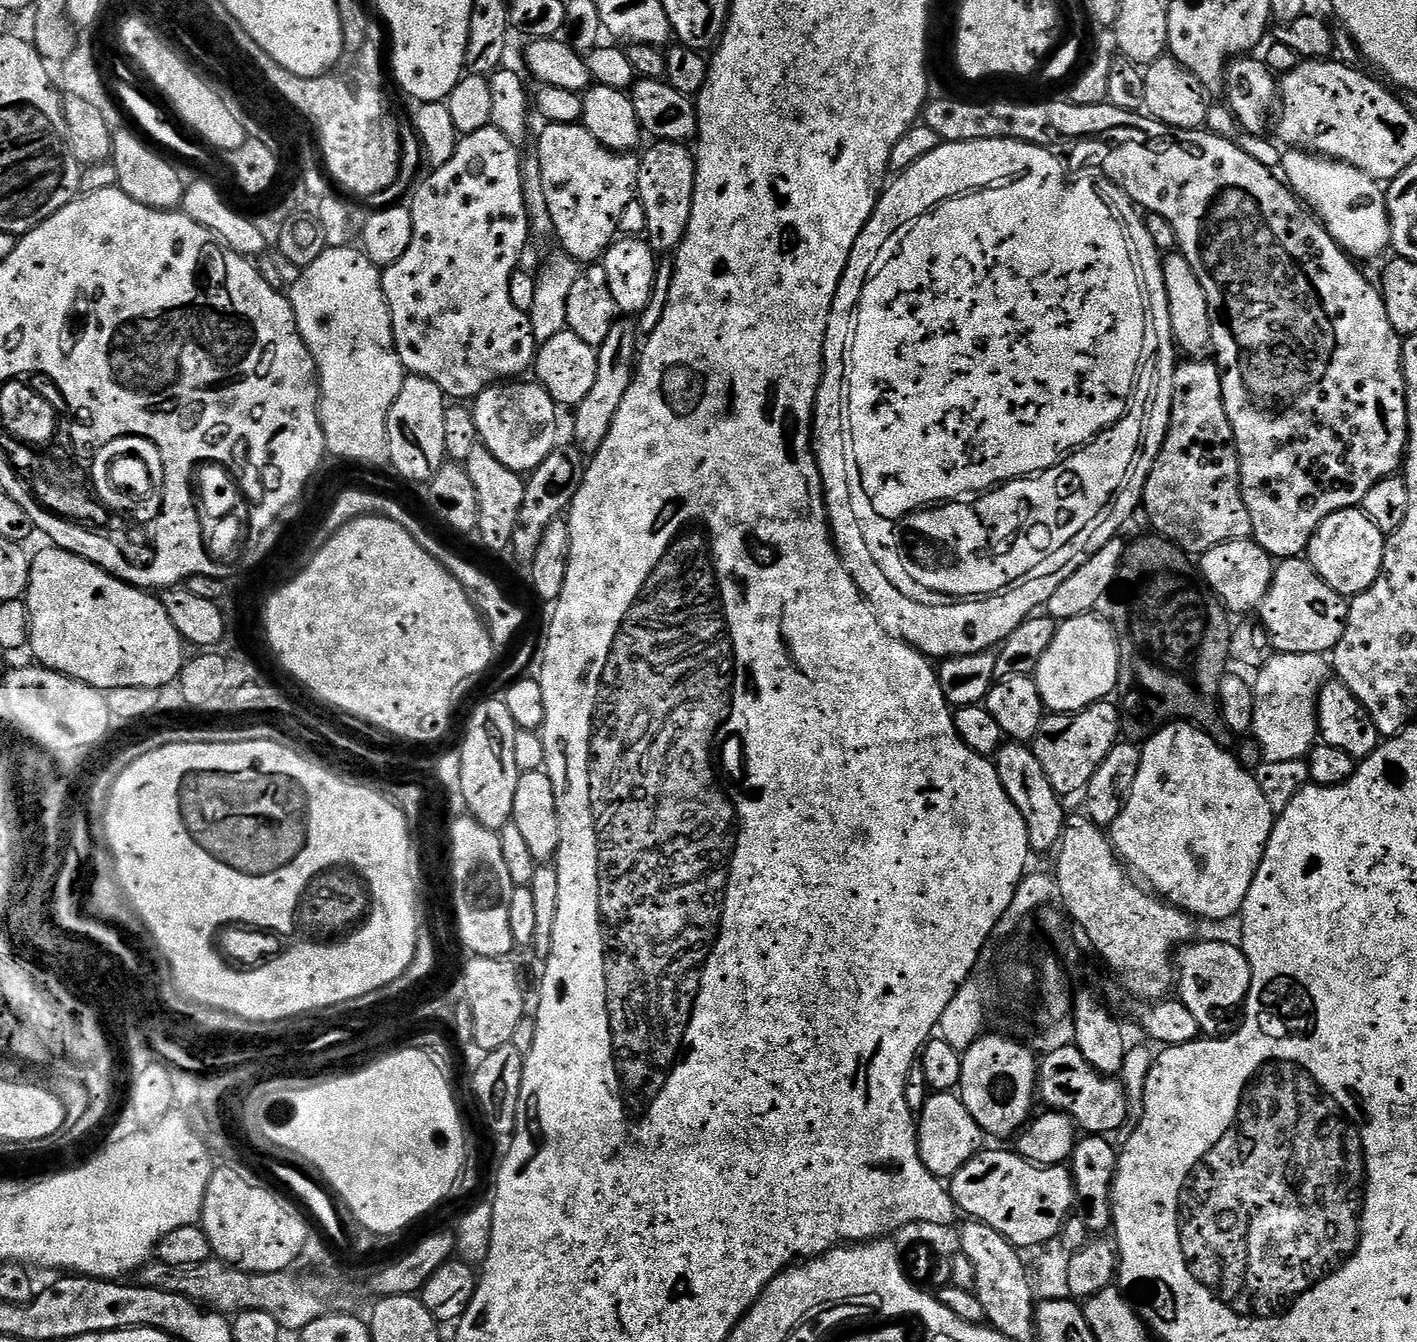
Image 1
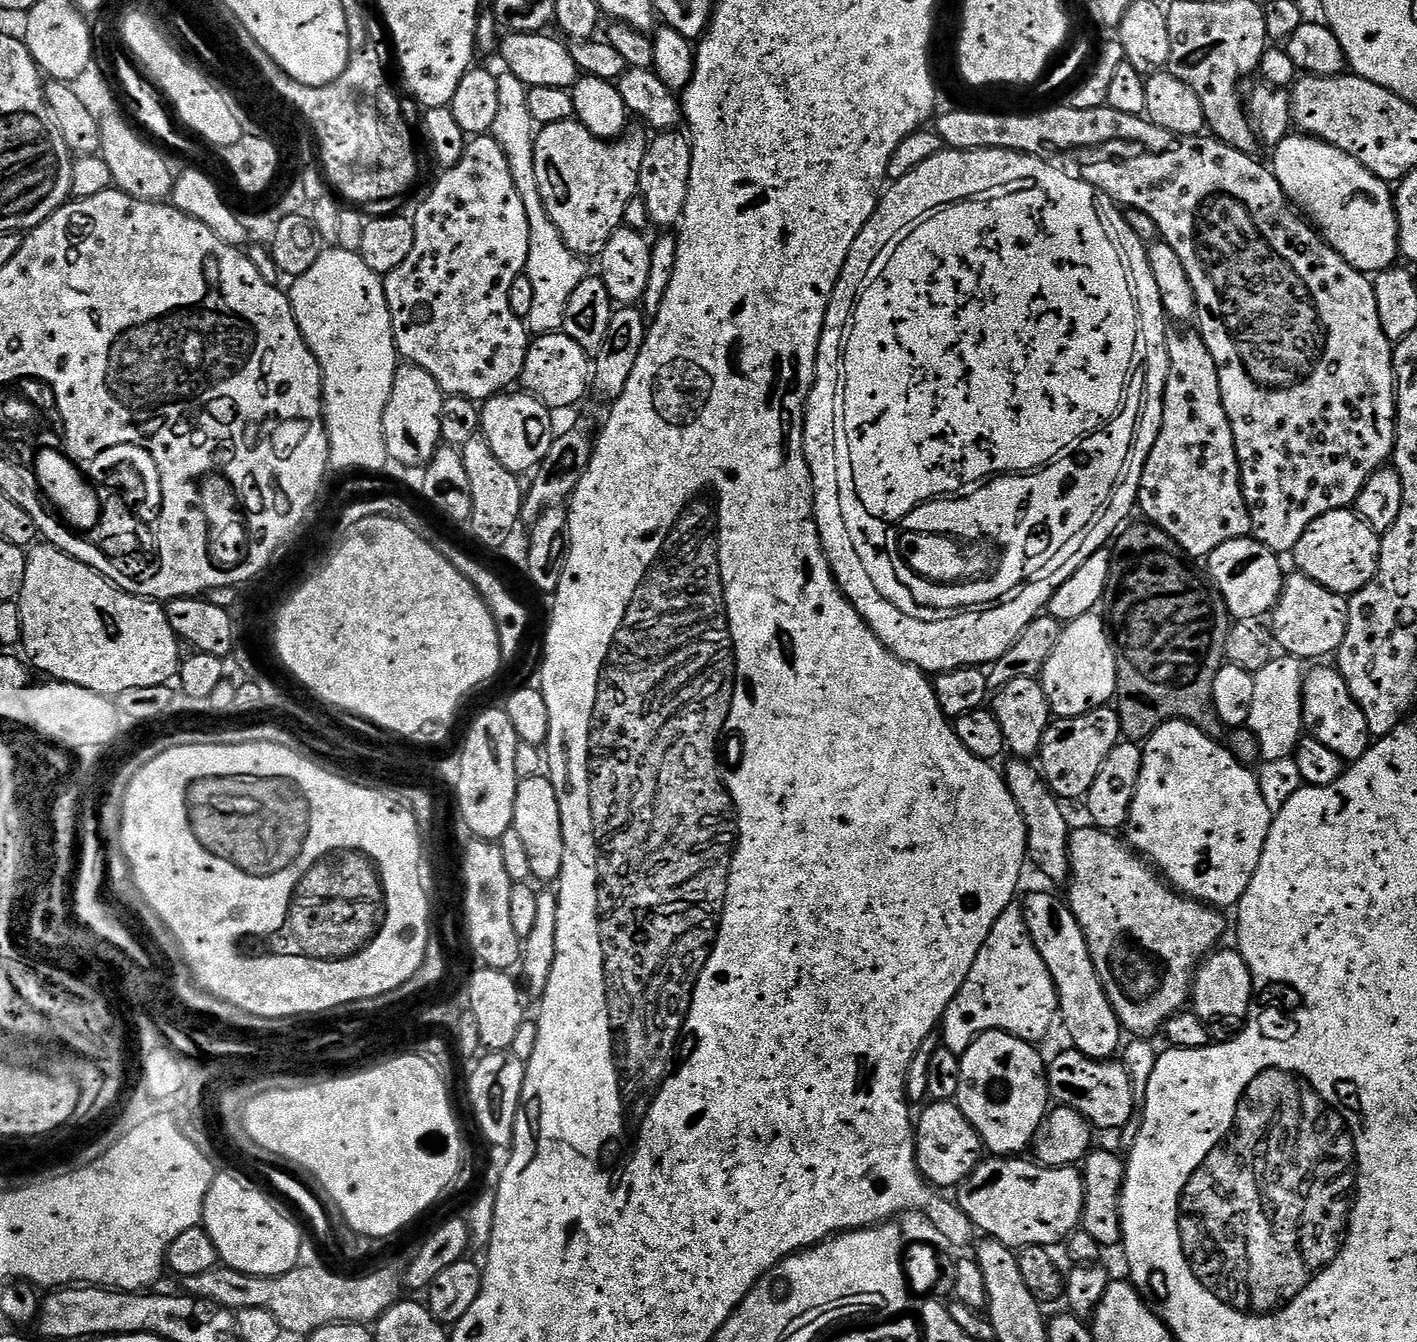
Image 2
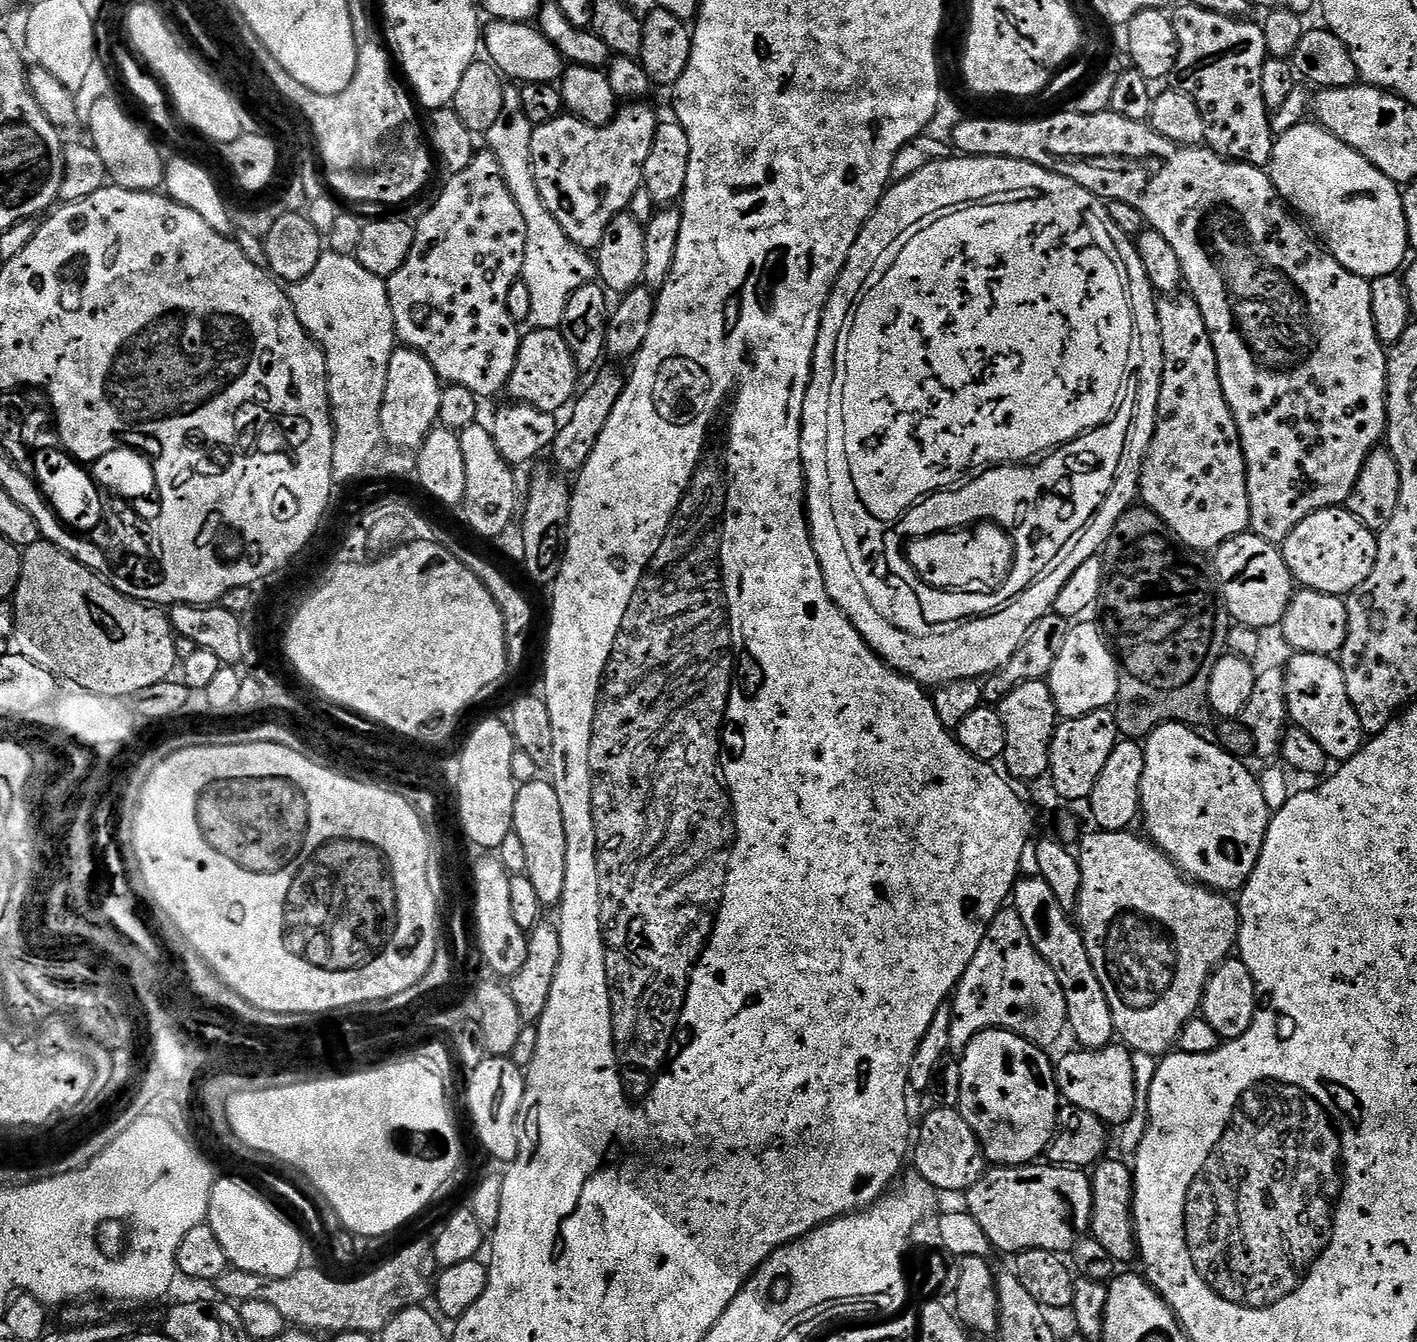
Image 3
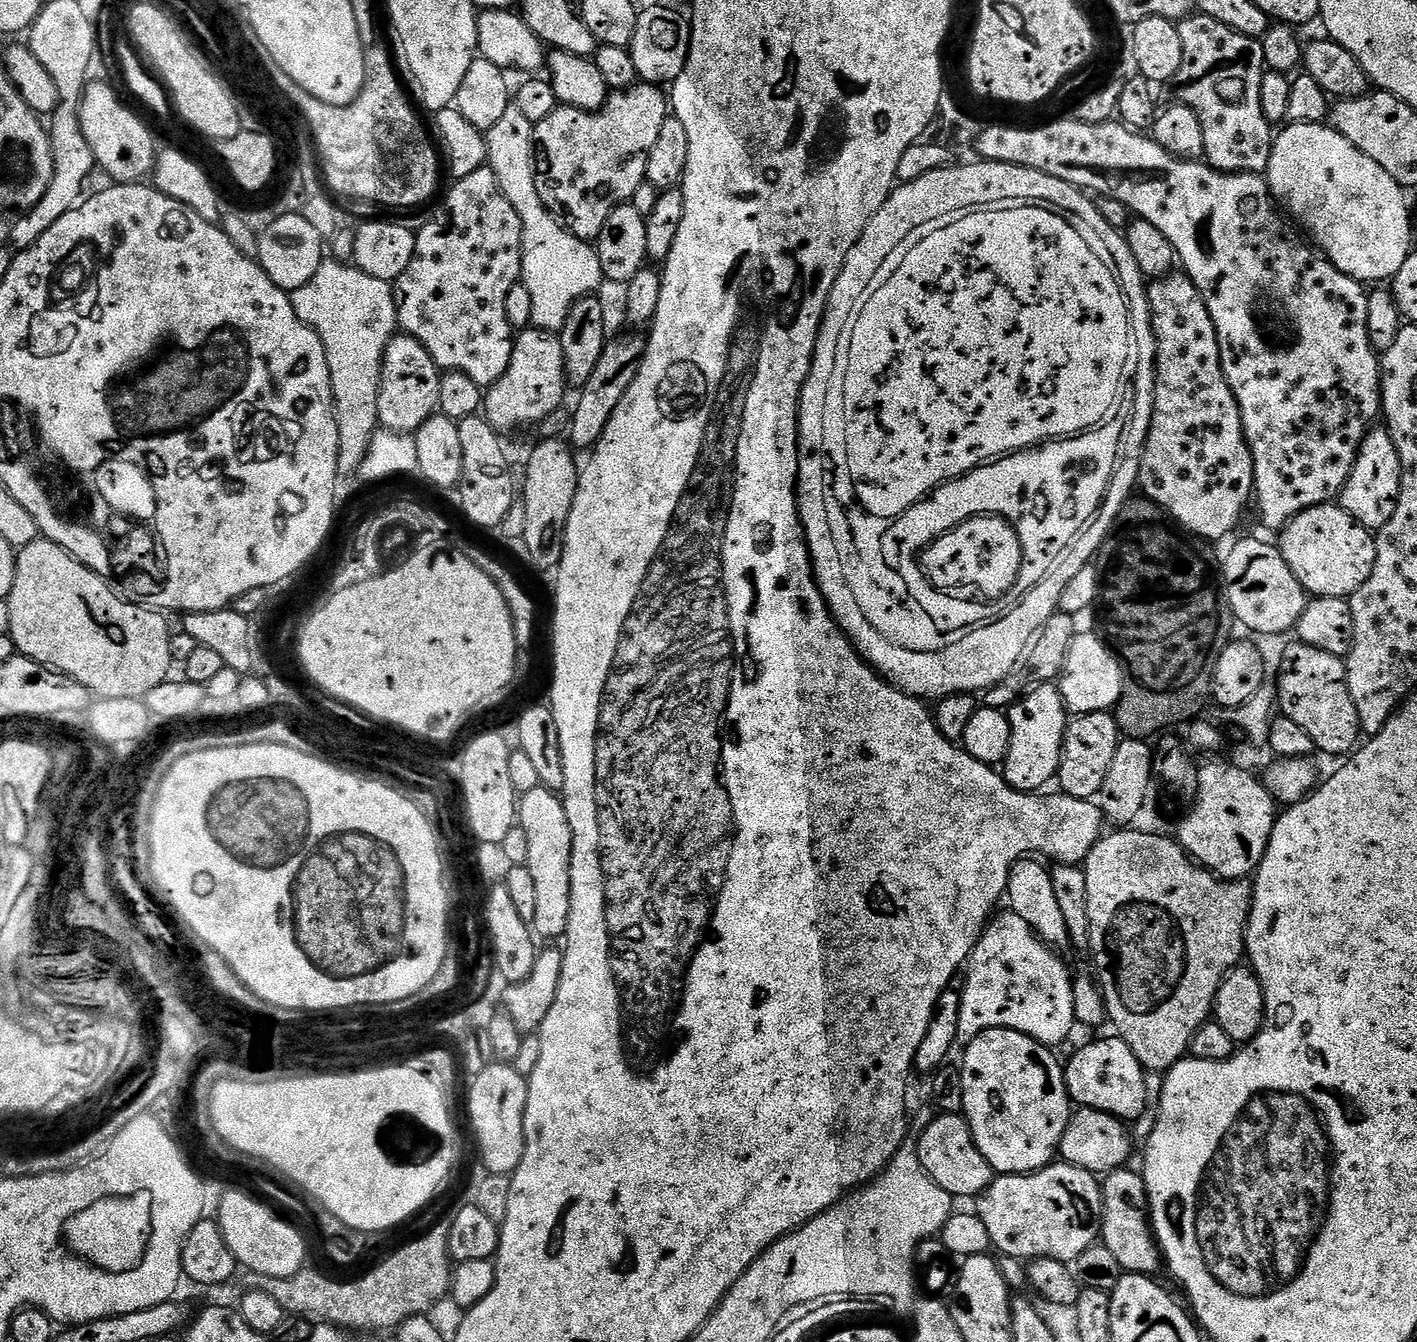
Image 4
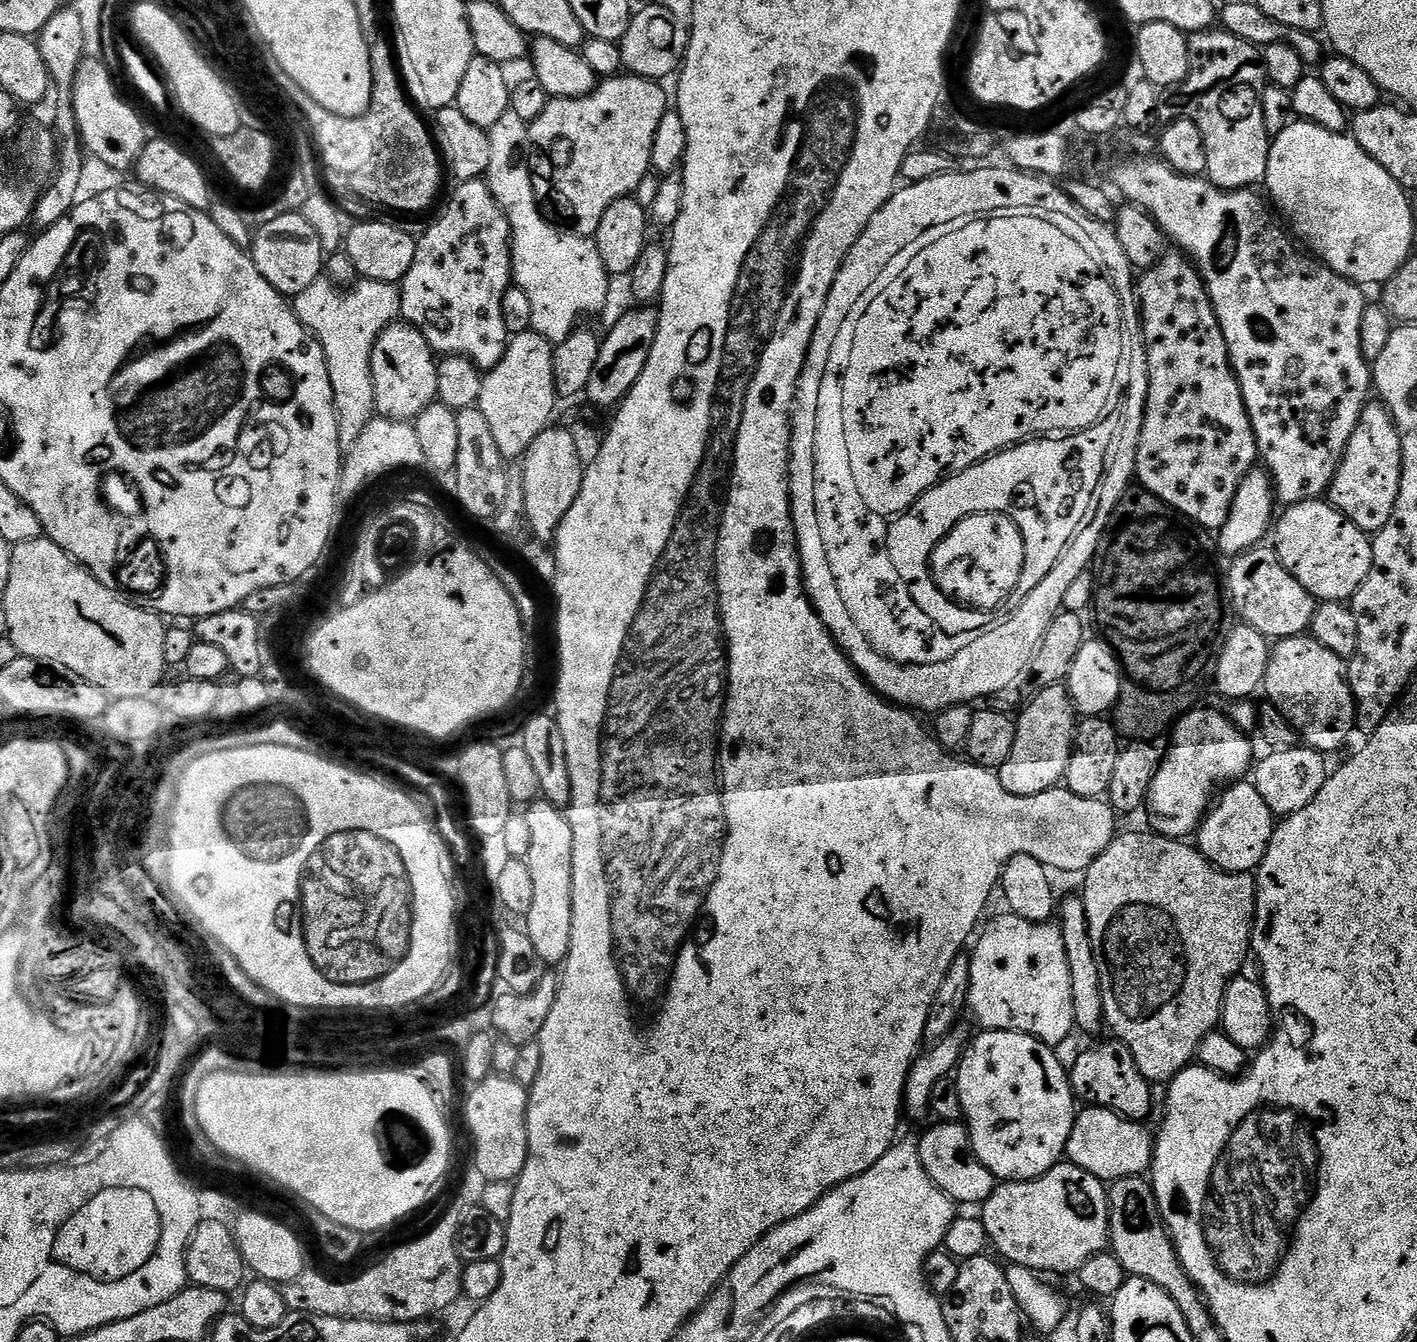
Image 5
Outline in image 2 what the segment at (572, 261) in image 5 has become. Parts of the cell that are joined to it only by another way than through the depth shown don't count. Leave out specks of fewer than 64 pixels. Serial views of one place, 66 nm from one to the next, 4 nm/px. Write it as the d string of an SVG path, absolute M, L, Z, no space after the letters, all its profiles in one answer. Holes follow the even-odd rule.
M504 70L497 75L498 82L498 115L494 117L491 135L502 146L506 158L510 162L510 174L514 174L514 186L518 186L518 194L522 194L522 206L526 206L526 218L530 222L530 254L526 274L530 278L530 286L534 286L534 303L526 318L529 333L545 336L548 332L563 329L566 306L570 302L570 294L574 294L578 282L589 275L585 257L576 256L560 237L560 231L548 217L544 203L538 190L538 174L534 174L534 146L536 145L537 125L530 118L530 106L526 102L529 87L523 84L515 74Z

